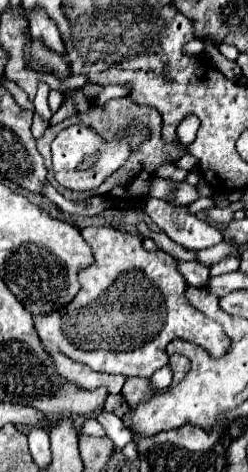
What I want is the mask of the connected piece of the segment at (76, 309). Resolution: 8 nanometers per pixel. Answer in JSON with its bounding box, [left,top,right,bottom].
[35,227,229,377]

